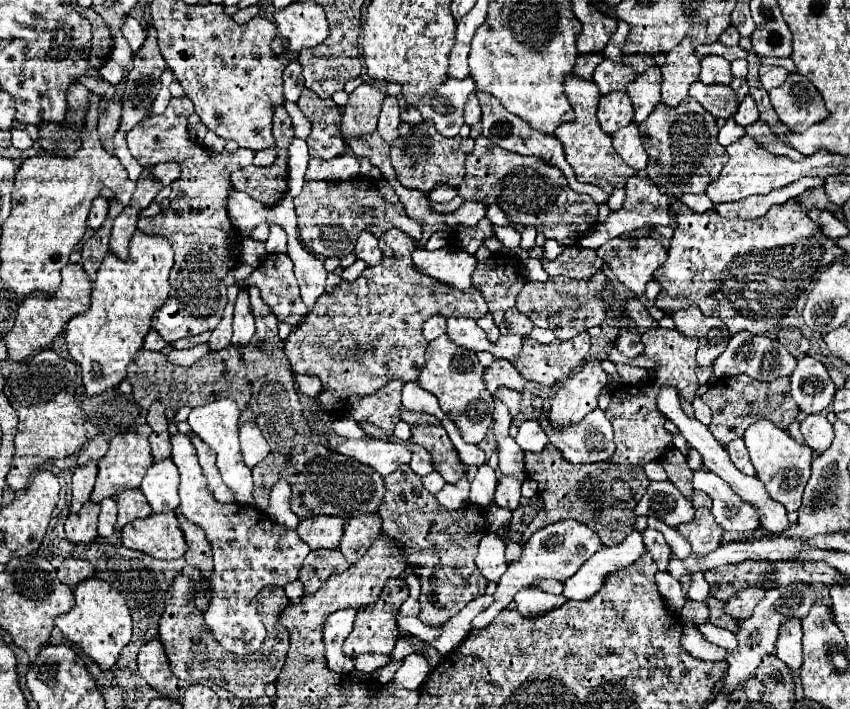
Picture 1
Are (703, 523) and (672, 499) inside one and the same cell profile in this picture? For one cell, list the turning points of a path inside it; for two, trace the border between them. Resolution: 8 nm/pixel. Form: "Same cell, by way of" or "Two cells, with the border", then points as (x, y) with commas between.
Two cells, with the border (676, 528), (679, 525), (682, 525), (683, 523), (690, 523), (695, 518), (696, 510), (694, 509), (691, 500)

